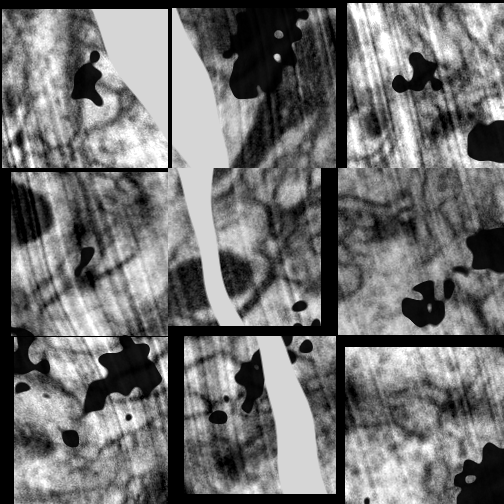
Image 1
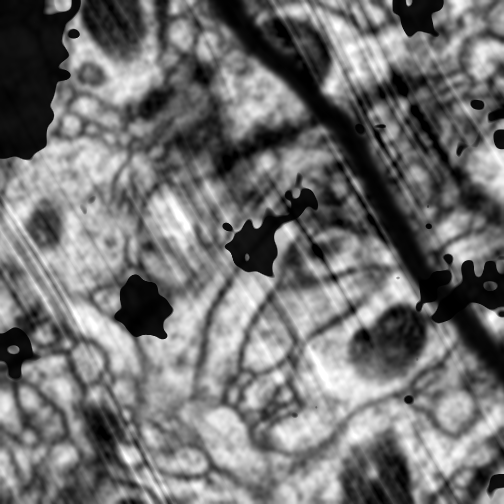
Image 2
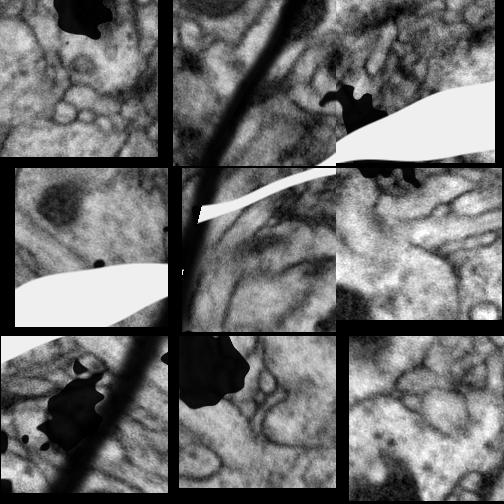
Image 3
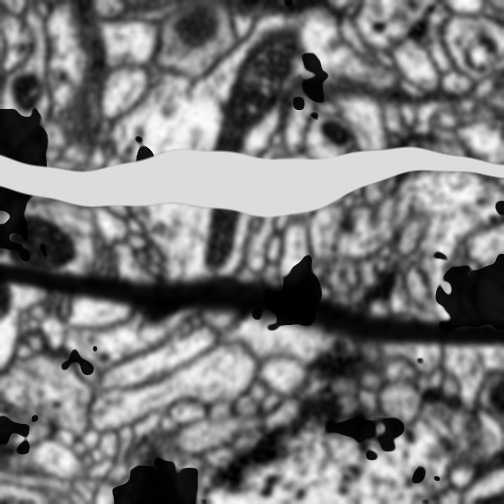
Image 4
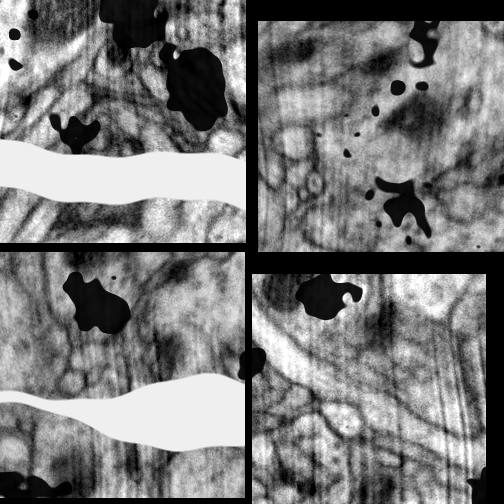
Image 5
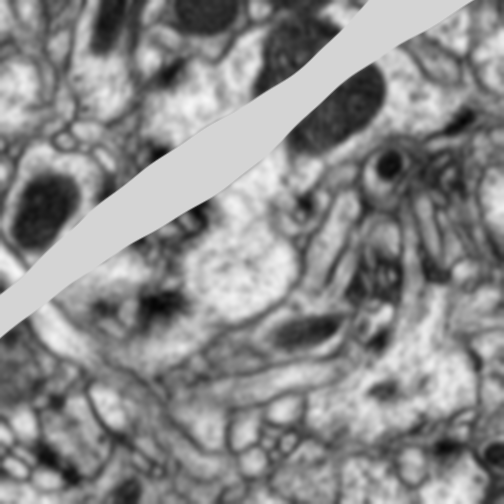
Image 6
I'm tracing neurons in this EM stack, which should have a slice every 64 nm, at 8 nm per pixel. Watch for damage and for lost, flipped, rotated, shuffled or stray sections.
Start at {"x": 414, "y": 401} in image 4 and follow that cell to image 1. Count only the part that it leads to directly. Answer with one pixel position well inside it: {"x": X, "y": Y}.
{"x": 421, "y": 416}

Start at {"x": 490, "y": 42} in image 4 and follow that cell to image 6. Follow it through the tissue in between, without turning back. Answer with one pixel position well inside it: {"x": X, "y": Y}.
{"x": 502, "y": 66}

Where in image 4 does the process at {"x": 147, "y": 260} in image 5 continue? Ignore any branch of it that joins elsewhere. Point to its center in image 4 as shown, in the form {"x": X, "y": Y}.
{"x": 124, "y": 90}

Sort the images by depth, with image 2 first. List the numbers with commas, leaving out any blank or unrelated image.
2, 3, 5, 6, 1, 4

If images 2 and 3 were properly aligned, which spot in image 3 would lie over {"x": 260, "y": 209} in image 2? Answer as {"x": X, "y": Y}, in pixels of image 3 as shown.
{"x": 232, "y": 182}

